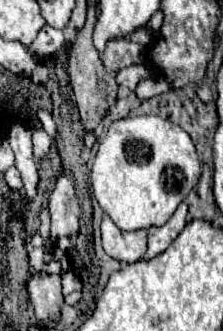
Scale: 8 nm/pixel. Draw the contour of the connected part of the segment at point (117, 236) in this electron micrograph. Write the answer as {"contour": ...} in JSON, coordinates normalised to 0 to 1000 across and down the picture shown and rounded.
{"contour":[[[466,653],[457,665],[457,743],[484,773],[538,792],[619,792],[655,761],[655,695],[547,701]]]}

